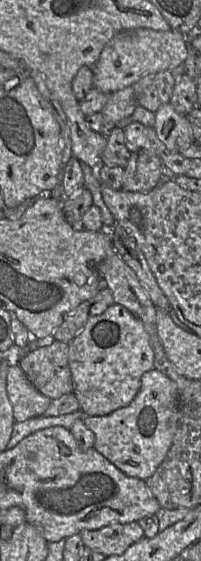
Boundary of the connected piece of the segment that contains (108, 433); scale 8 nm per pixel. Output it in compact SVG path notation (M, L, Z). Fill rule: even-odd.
M151 369L141 377L141 386L131 403L108 415L83 418L95 435L94 448L128 477L146 480L165 459L178 428L179 399L176 383Z

